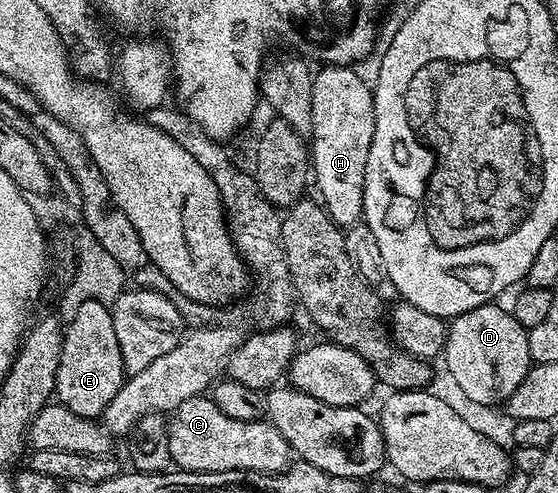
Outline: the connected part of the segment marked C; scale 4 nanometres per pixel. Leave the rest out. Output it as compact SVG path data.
M213 397L184 400L169 415L166 431L170 461L177 469L203 476L229 470L251 470L257 474L281 474L292 462L288 440L280 436L269 420L245 422L232 420L216 408Z

